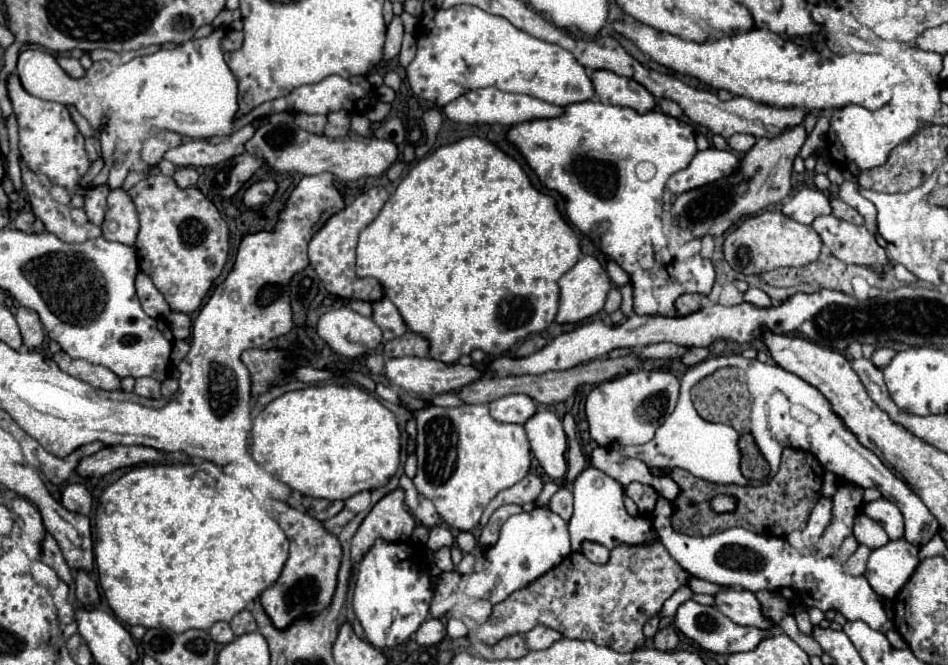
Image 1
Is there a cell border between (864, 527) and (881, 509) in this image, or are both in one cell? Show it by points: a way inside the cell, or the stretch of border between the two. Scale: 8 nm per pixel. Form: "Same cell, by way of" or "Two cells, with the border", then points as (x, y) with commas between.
Two cells, with the border (861, 511), (866, 513), (873, 521), (879, 523), (879, 525), (882, 525), (890, 540)

